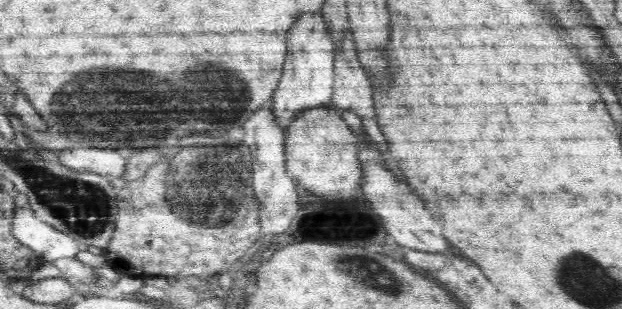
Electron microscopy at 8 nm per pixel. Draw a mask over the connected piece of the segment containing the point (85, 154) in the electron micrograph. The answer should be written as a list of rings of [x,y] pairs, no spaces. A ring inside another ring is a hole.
[[[77,147],[64,150],[59,155],[62,163],[75,171],[93,172],[102,176],[123,178],[126,175],[128,159],[120,155],[118,149],[98,149],[98,147]]]

